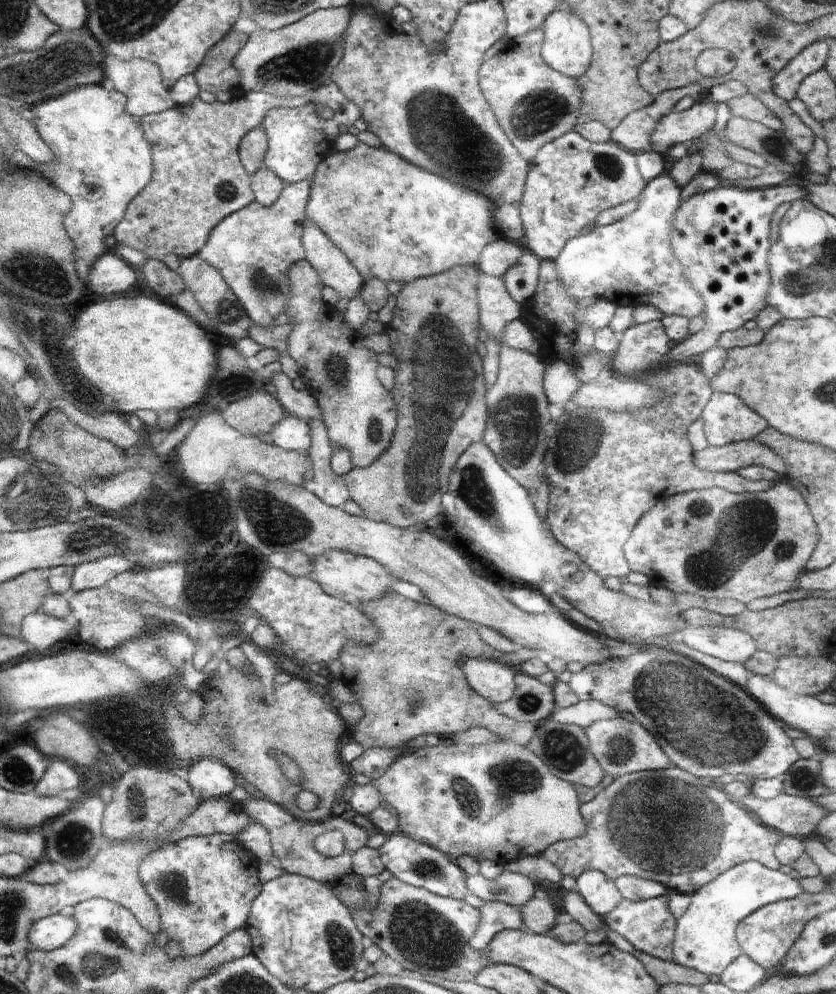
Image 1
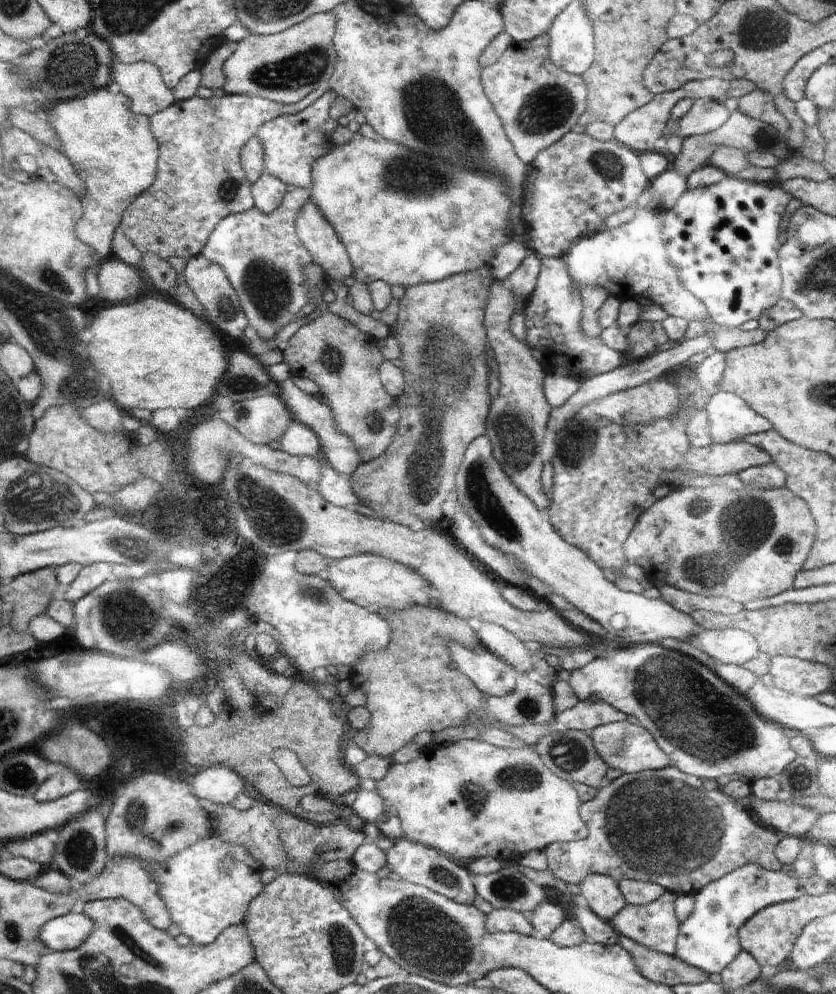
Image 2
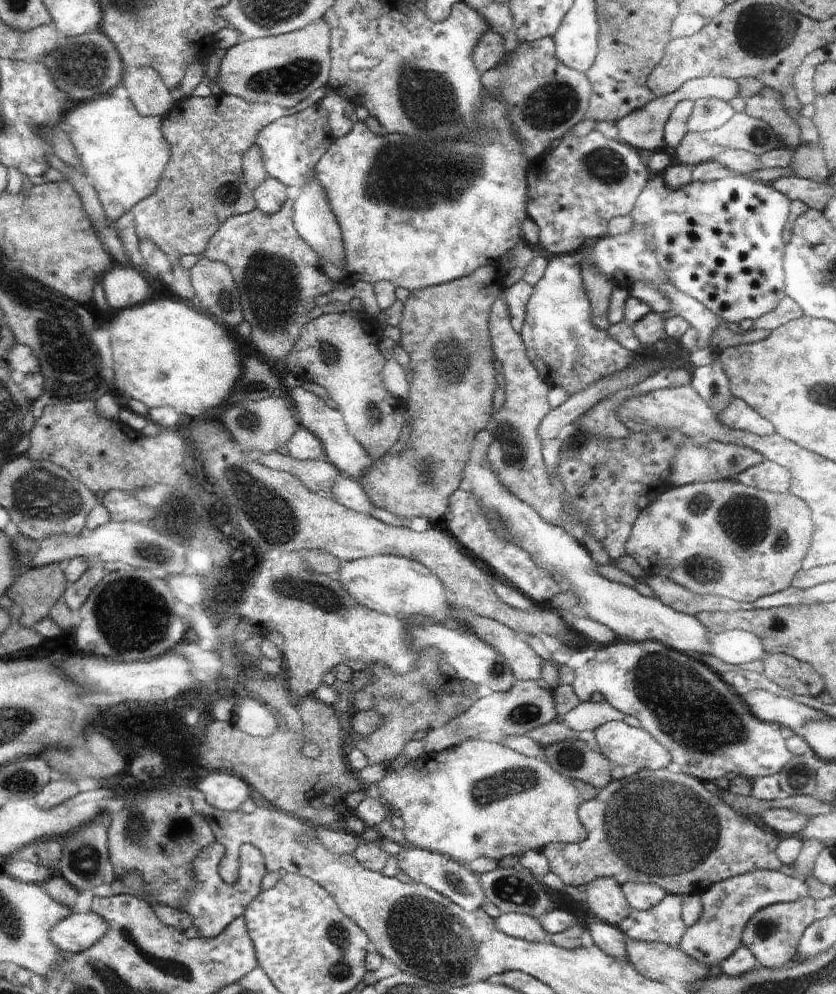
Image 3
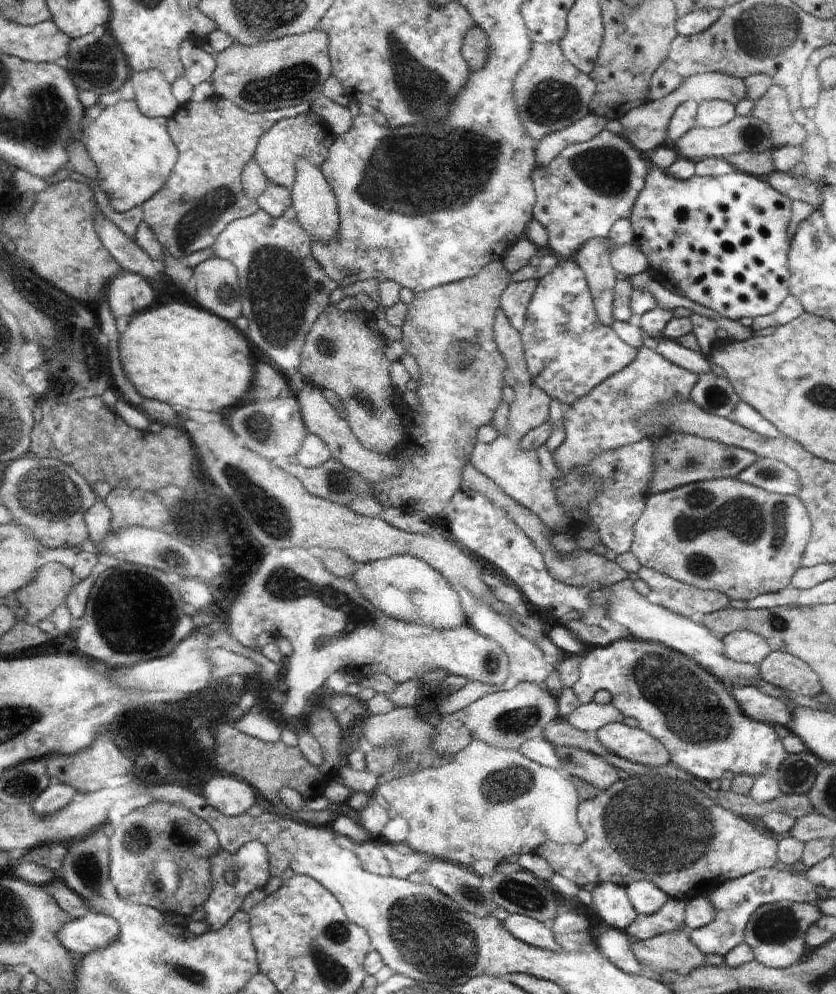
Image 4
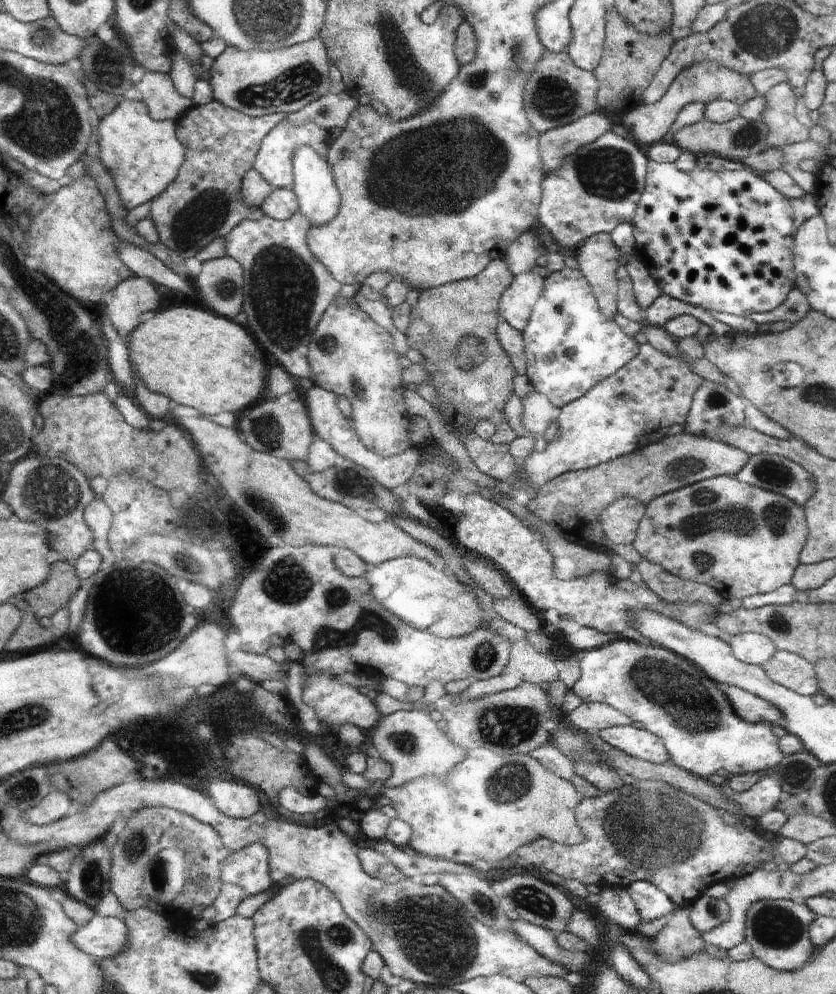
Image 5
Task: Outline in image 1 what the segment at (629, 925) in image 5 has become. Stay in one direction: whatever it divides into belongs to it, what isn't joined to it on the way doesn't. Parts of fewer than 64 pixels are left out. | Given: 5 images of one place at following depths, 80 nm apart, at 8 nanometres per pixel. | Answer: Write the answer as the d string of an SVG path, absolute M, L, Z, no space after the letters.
M600 871L583 872L576 878L576 886L584 902L601 918L623 899L615 881Z

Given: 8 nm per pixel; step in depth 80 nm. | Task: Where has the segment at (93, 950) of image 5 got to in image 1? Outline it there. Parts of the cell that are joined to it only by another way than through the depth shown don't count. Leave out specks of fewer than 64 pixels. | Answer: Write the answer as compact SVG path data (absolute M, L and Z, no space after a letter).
M61 913L37 920L31 926L28 938L32 948L51 951L66 944L77 931L72 915Z

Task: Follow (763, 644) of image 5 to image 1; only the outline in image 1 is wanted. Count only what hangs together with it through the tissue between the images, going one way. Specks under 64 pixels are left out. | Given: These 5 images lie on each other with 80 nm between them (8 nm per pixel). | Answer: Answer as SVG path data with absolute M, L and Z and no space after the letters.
M700 628L700 652L728 662L744 664L756 650L754 640L734 628Z

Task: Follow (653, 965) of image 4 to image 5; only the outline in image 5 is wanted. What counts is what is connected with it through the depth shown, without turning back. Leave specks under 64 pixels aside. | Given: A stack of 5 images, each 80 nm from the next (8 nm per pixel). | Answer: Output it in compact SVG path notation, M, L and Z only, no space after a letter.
M687 907L676 909L650 942L657 955L672 962L699 954L705 946L701 932L689 919Z

